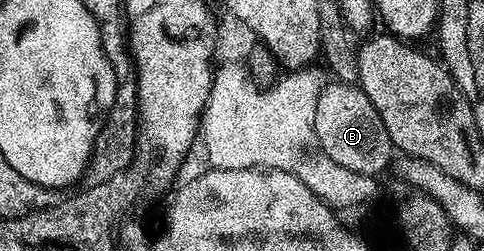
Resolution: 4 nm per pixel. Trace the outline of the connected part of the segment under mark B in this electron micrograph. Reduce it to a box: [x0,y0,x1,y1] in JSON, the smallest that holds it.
[315,81,395,175]

